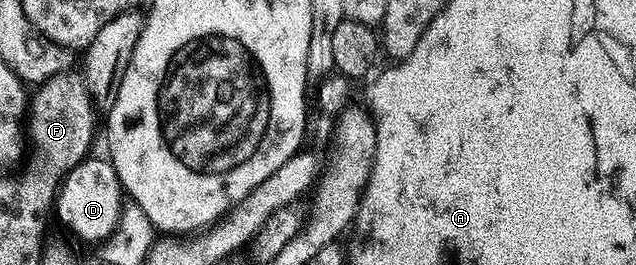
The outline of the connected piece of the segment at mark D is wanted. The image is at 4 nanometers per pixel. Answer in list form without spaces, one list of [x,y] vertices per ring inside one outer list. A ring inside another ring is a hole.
[[[88,158],[79,163],[72,172],[63,177],[57,193],[59,208],[67,225],[71,226],[83,240],[102,242],[115,231],[119,224],[119,213],[125,204],[125,193],[119,183],[119,176],[110,159]]]

